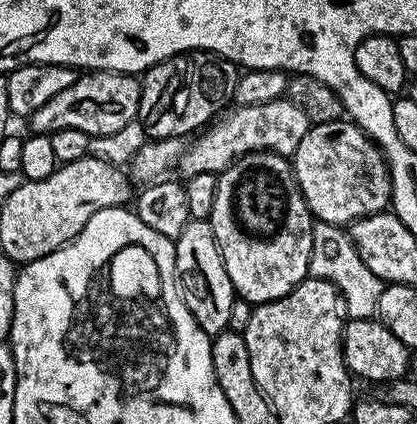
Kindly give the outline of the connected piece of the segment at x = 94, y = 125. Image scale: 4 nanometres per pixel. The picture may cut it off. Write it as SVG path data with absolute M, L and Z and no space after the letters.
M87 70L79 75L73 86L49 98L45 106L37 106L29 118L30 131L50 134L57 130L85 130L91 137L116 134L123 126L137 119L141 102L140 81L125 72Z

